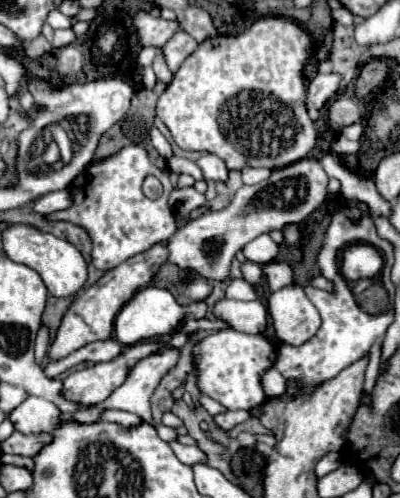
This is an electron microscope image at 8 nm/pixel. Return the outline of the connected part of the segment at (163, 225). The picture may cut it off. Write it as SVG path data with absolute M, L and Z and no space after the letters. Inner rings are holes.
M131 144L121 148L119 152L91 162L85 172L81 172L71 182L71 206L67 210L57 210L45 216L49 222L71 222L81 226L93 240L93 264L99 270L109 270L119 262L151 248L155 242L167 240L175 234L177 226L173 220L173 212L169 208L169 194L173 192L173 184L169 180L169 170L157 168L151 164L143 146ZM145 176L157 176L163 184L163 194L157 200L149 200L141 192L141 180Z

